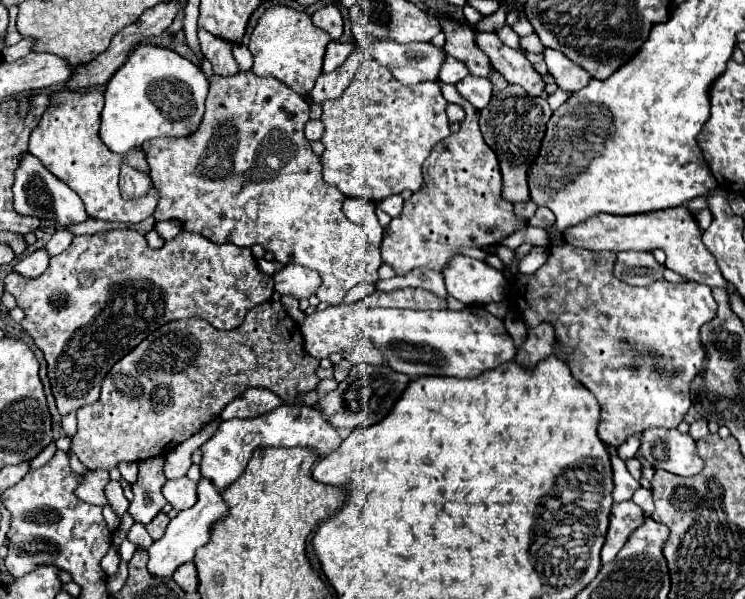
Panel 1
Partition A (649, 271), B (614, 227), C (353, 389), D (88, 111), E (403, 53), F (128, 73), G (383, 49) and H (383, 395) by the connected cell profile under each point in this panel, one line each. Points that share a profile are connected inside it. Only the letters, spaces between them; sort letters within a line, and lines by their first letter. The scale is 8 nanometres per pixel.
A
B
C H
D
E G
F

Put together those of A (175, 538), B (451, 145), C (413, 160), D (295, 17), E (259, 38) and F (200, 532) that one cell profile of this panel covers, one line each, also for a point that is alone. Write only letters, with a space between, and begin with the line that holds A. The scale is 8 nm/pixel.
A F
B
C
D E

